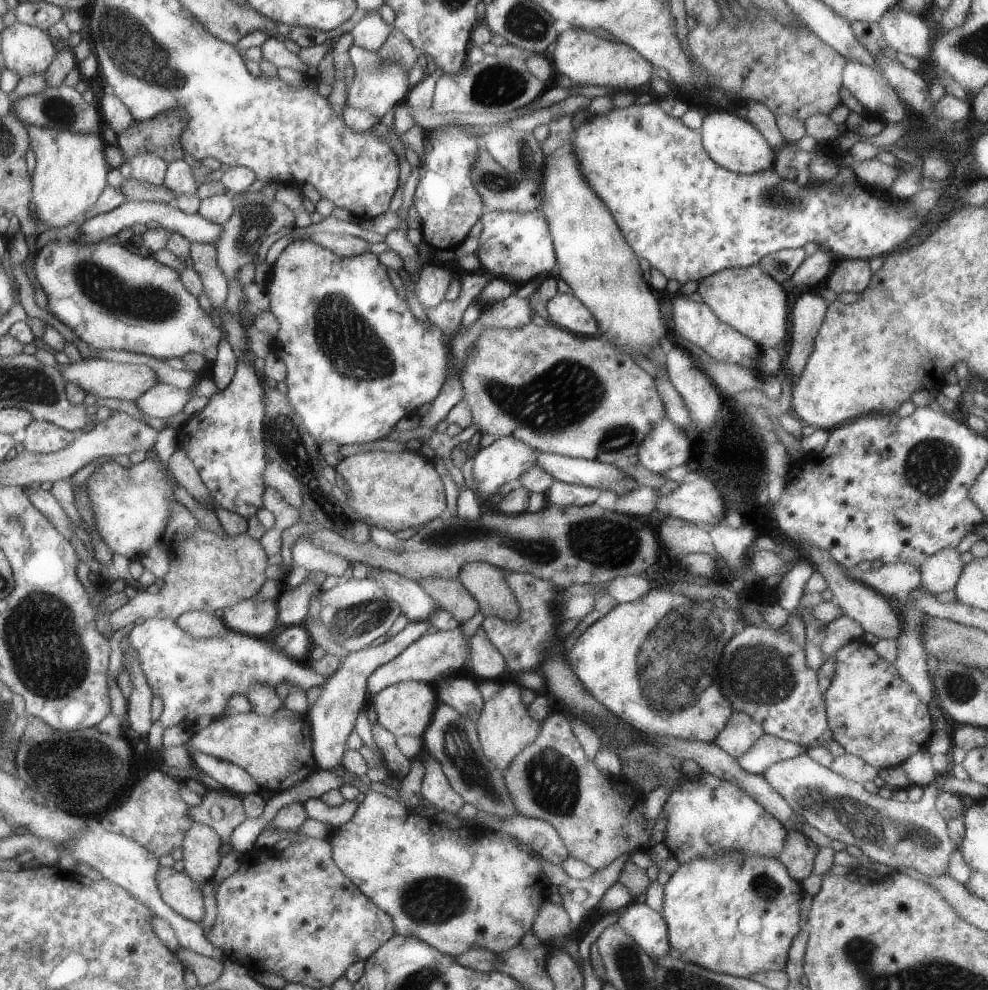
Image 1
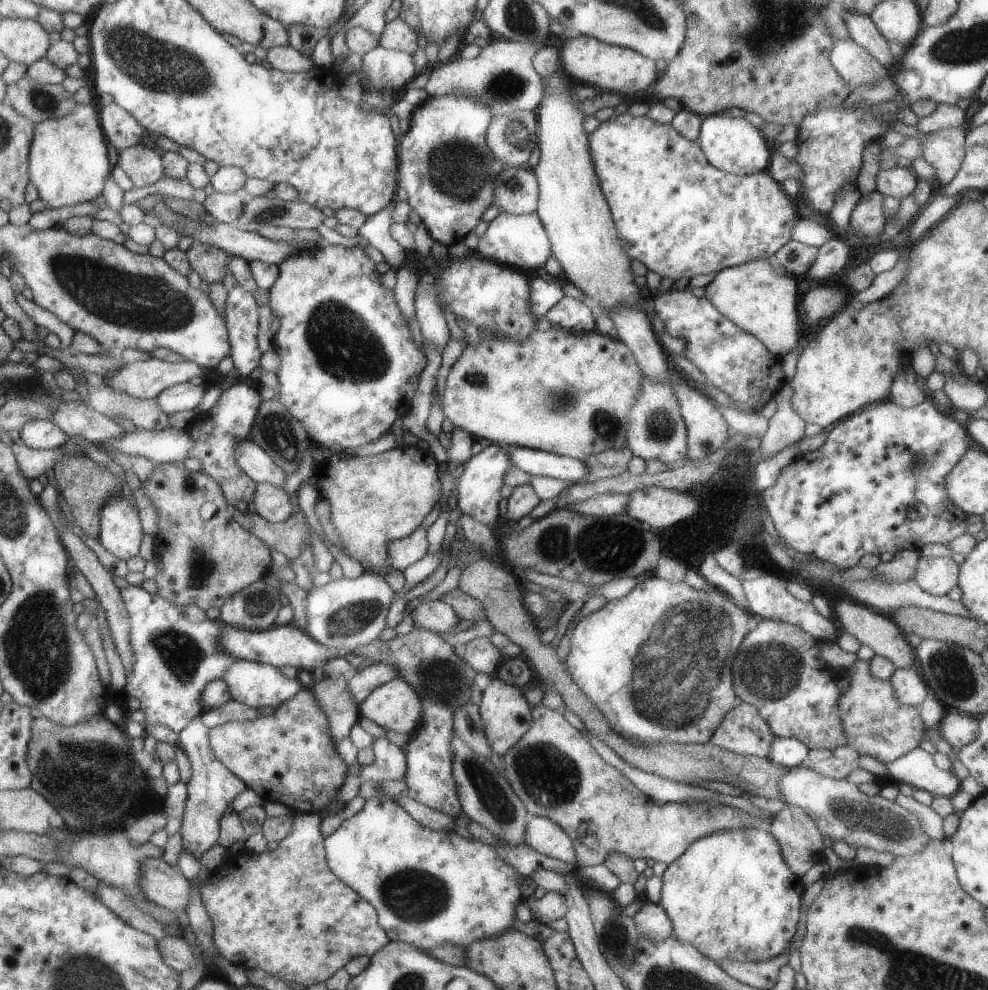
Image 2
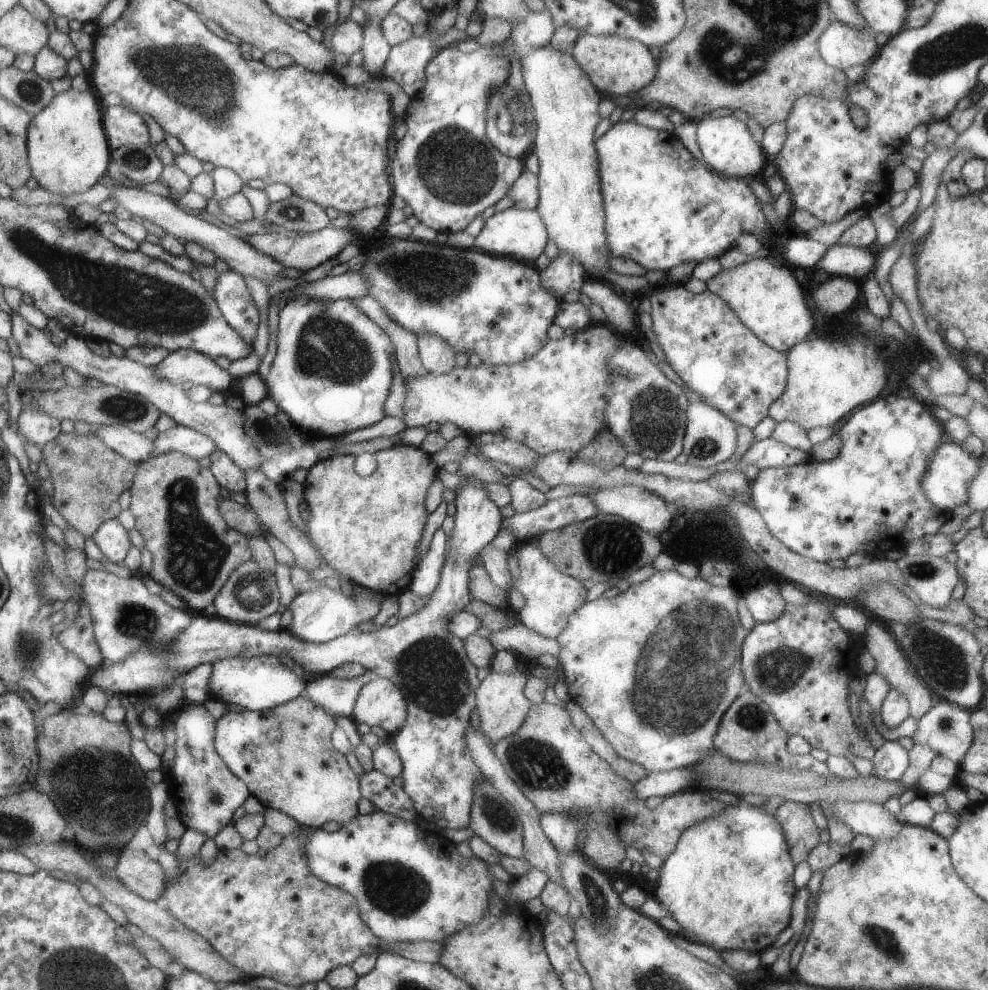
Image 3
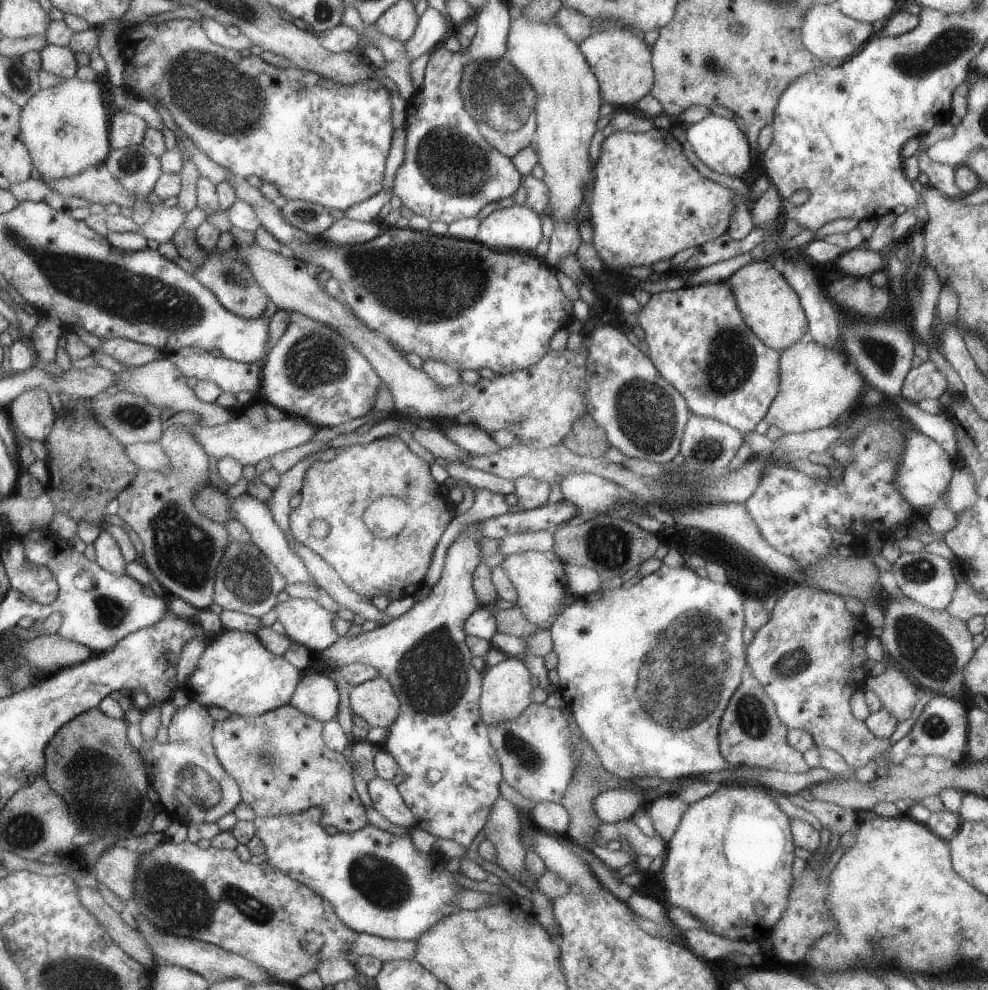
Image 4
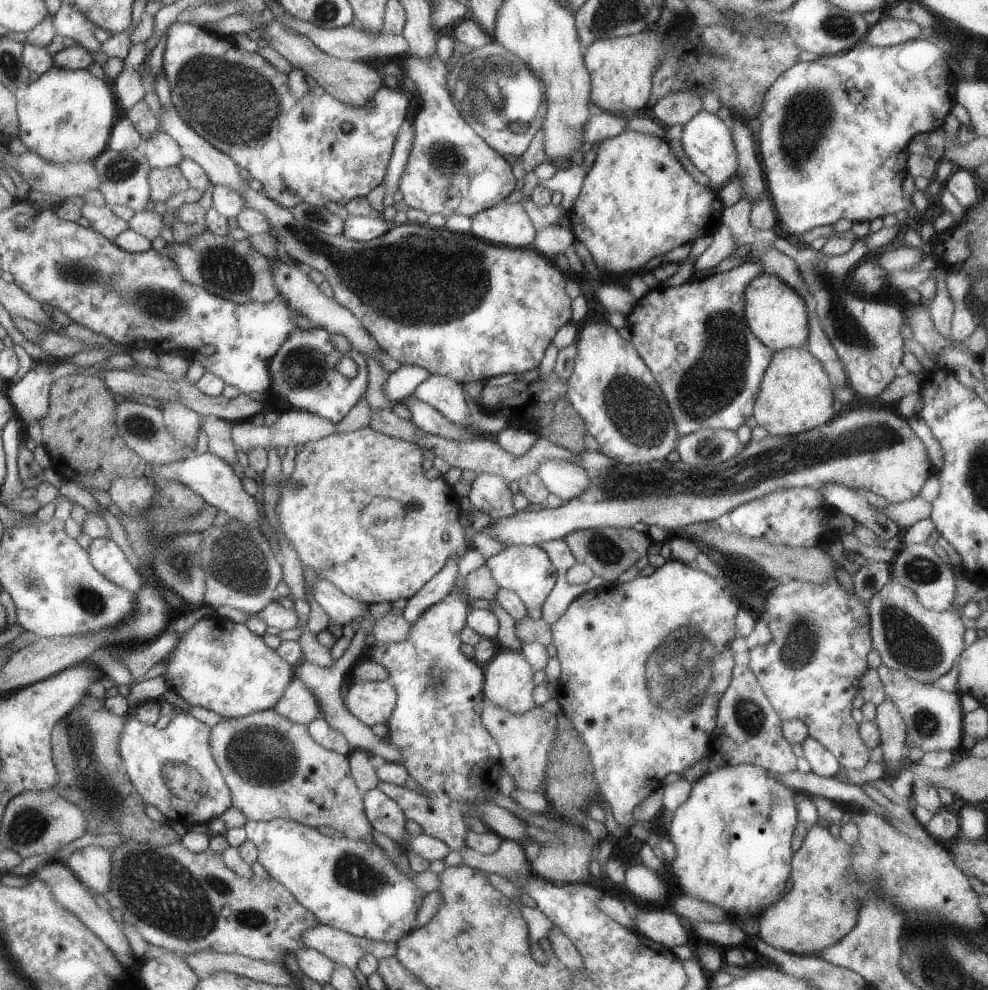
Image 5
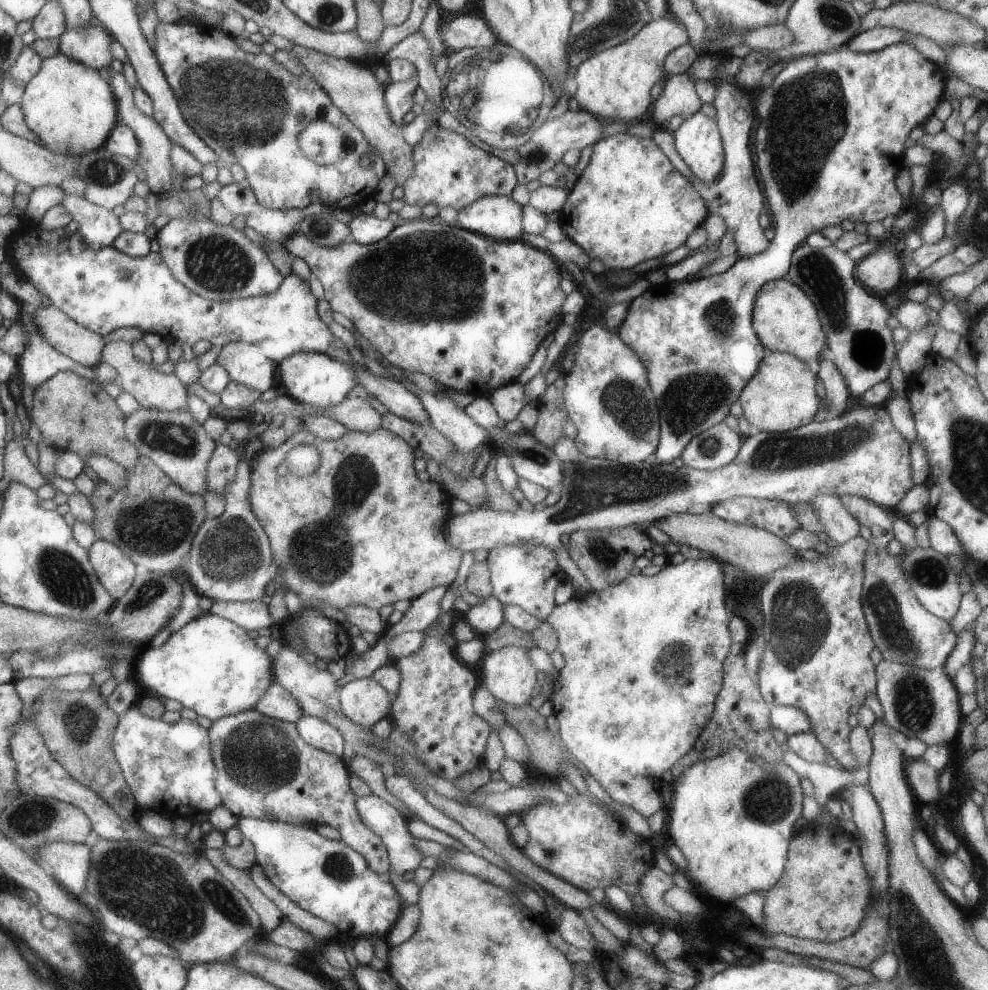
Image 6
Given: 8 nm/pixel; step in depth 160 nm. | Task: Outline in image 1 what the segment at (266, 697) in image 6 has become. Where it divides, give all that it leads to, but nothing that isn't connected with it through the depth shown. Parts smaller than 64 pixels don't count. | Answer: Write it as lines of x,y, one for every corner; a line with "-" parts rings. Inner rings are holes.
460,625
452,630
437,630
420,636
412,642
402,653
399,653
389,662
378,666
366,680
367,696
374,695
386,686
401,681
417,681
435,686
439,679
453,674
463,674
469,669
468,638

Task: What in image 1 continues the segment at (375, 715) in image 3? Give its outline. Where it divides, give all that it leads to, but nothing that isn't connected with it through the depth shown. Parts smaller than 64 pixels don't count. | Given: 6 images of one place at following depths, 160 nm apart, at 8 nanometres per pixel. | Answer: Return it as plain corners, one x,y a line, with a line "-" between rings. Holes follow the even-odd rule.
401,681
383,688
367,697
369,706
373,706
376,721
396,737
421,737
431,722
435,710
435,690
432,685
417,681

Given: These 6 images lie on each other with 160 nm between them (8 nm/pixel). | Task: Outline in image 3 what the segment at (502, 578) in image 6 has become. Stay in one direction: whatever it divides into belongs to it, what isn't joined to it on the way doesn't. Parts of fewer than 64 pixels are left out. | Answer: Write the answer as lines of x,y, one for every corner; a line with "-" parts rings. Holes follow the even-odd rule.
531,544
517,550
516,555
518,576
512,586
523,596
523,608
517,612
518,622
532,632
537,632
545,638
556,639
557,634
567,626
567,616
575,612
583,602
586,602
587,585
579,580
561,574
543,554

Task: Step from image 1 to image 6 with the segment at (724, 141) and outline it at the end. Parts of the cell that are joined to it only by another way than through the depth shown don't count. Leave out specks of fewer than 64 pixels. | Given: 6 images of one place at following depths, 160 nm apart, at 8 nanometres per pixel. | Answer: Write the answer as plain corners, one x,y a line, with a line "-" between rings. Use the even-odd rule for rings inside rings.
697,112
673,132
673,144
691,173
703,182
713,182
723,170
723,150
717,124

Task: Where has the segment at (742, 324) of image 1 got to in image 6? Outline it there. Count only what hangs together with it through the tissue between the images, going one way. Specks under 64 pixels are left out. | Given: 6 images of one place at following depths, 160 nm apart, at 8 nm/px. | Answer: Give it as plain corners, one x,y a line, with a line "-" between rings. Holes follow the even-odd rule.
786,279
767,281
753,300
753,330
765,350
791,354
807,362
827,355
825,334
817,316
813,302
797,287

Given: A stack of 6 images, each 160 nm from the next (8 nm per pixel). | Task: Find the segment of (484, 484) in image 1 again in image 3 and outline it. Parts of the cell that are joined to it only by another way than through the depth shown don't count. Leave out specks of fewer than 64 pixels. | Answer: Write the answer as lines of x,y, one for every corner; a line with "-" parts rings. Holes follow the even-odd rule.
465,477
463,484
457,488
454,501
456,512
453,530
450,538
447,539
449,545
445,556
443,556
443,565
439,572
439,584
429,594
427,602
421,610
417,610
417,612
413,612
405,618
399,618
390,628
383,625
371,632
349,632
349,634
329,640
327,643
315,644
295,638
287,629
280,628
273,632
267,632
267,630
259,630
257,626
230,623
220,617
194,613
191,621
187,624
187,628
183,628
175,636
175,640
171,642
169,648
163,648
163,652
161,650
153,652
147,646
143,646
143,648
127,654
119,662
102,663
99,668
89,670
89,678
87,678
85,686
102,690
107,698
111,698
113,695
124,697
128,694
141,696
145,692
155,692
155,690
167,688
177,674
184,674
198,664
208,663
211,665
211,662
223,658
233,658
233,656
239,656
239,658
252,658
253,656
261,656
261,654
272,655
277,658
289,656
310,677
330,673
333,668
337,668
341,664
359,664
365,668
365,671
373,672
376,677
387,678
395,686
398,686
399,692
405,700
407,716
405,716
405,722
403,722
401,729
393,734
393,744
395,754
399,756
402,766
400,775
403,779
402,790
411,798
416,815
443,828
443,830
467,828
473,792
475,792
473,788
477,786
475,782
486,780
481,774
481,770
477,768
477,764
473,762
469,748
465,746
465,730
470,727
469,716
471,711
476,709
476,691
480,682
477,680
475,666
467,658
463,640
453,636
447,630
447,624
449,624
449,618
453,614
463,611
463,608
471,600
469,580
467,580
469,570
473,566
471,558
478,554
483,546
487,546
501,529
503,518
501,518
497,506
489,500
487,492
483,492
483,484
477,478

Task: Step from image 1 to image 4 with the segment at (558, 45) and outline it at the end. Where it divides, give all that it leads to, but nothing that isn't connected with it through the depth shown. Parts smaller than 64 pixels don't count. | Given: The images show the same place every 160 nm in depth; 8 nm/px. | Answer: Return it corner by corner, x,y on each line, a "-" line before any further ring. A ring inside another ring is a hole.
627,28
593,31
578,47
597,79
601,98
610,103
614,110
635,106
637,100
650,91
654,81
650,63
652,54
641,35

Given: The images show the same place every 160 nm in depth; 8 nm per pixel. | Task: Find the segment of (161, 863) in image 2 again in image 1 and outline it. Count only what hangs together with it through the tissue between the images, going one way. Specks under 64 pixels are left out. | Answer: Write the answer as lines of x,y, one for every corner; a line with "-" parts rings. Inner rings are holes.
171,867
158,868
156,887
162,901
184,919
199,923
204,917
204,904
200,886
185,872

